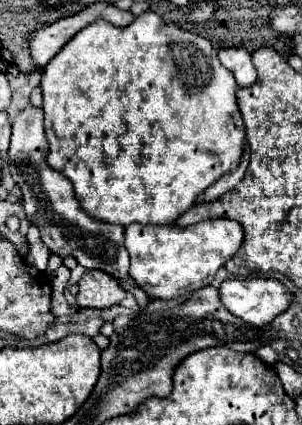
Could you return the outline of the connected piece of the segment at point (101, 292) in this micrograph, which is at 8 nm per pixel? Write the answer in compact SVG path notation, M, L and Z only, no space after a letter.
M85 270L79 280L77 304L81 308L109 308L125 298L125 290L115 278L101 270Z

